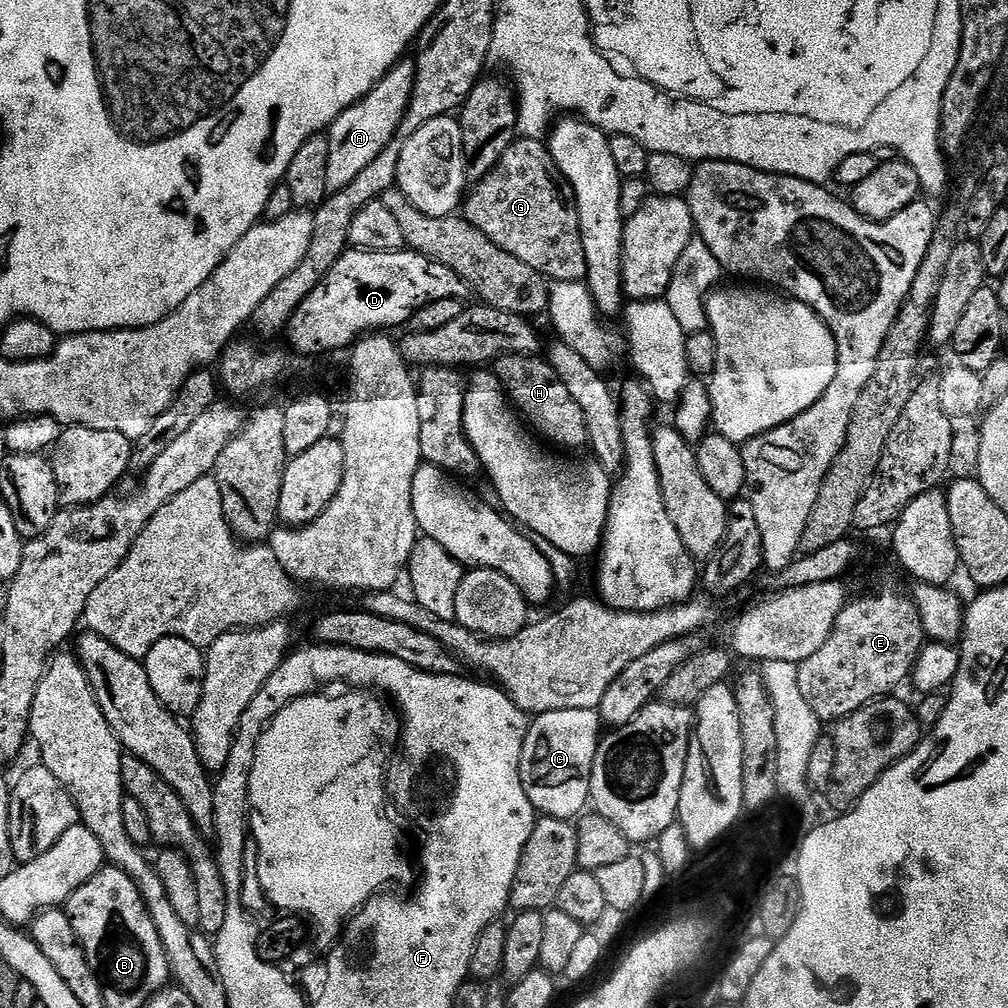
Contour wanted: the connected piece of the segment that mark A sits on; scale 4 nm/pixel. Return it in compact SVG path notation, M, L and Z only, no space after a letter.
M405 58L395 64L354 107L347 108L341 116L327 129L326 135L330 142L330 162L326 162L326 186L329 193L342 190L342 186L350 186L354 178L358 178L361 170L366 170L388 143L396 138L396 131L404 112L410 102L410 94L416 77L416 65L411 59Z

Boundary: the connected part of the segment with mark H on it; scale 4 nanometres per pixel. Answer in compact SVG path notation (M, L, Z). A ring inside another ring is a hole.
M500 356L494 361L494 371L513 409L541 441L557 444L560 448L583 449L587 445L588 431L582 409L566 391L566 386L562 386L562 378L554 374L547 359L540 356Z

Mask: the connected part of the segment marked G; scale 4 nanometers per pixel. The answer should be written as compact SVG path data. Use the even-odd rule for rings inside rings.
M543 139L513 140L506 154L498 158L496 168L471 185L462 204L462 216L468 220L470 226L480 230L490 242L506 250L506 254L514 254L514 258L526 262L526 266L534 266L534 270L538 270L549 281L587 281L586 250L582 250L582 230L580 215L576 209L576 195L568 185L568 180L558 170Z

